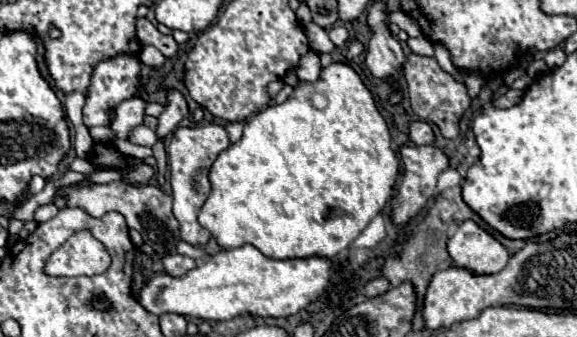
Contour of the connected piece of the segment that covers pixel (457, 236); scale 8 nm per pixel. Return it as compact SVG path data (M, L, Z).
M463 221L457 227L447 241L447 251L455 267L469 269L475 275L493 275L509 261L505 247L473 221Z

